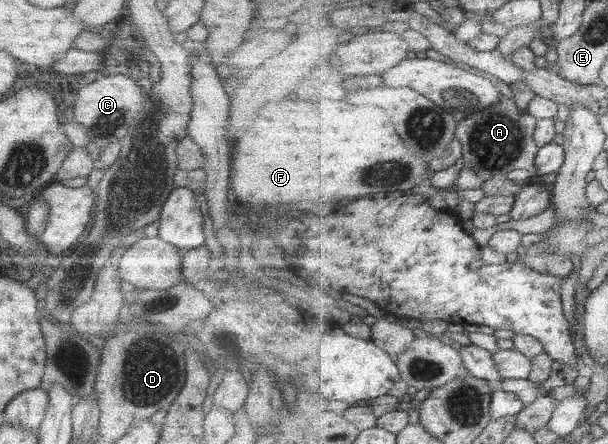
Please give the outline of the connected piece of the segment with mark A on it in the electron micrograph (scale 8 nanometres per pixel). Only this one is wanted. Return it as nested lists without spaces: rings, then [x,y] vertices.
[[[503,92],[503,97],[495,104],[468,114],[466,119],[458,123],[456,138],[462,145],[463,164],[474,168],[484,181],[501,174],[508,175],[517,169],[537,175],[535,161],[540,149],[534,139],[537,123],[538,120],[526,109],[519,108],[513,94]]]

